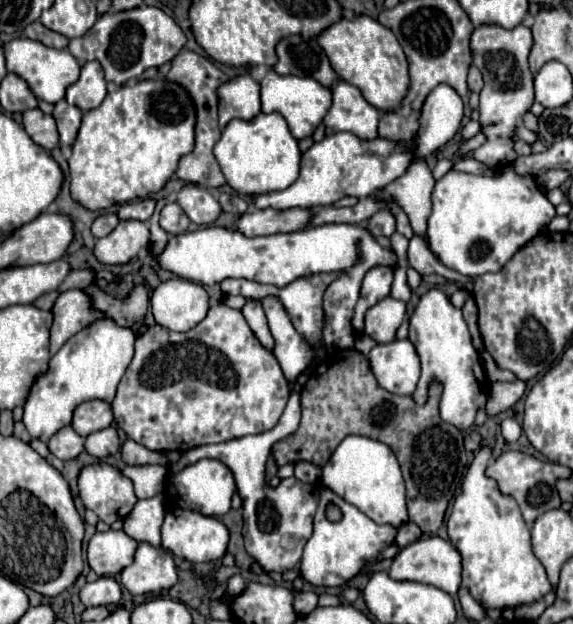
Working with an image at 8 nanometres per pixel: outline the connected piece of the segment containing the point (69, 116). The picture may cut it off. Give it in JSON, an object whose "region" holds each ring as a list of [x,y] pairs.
{"region":[[[59,100],[55,104],[55,110],[53,110],[53,118],[57,122],[57,128],[59,128],[59,136],[61,136],[61,144],[63,146],[71,146],[77,132],[79,132],[79,126],[81,126],[81,110],[75,108],[75,106],[69,106],[65,100]]]}

